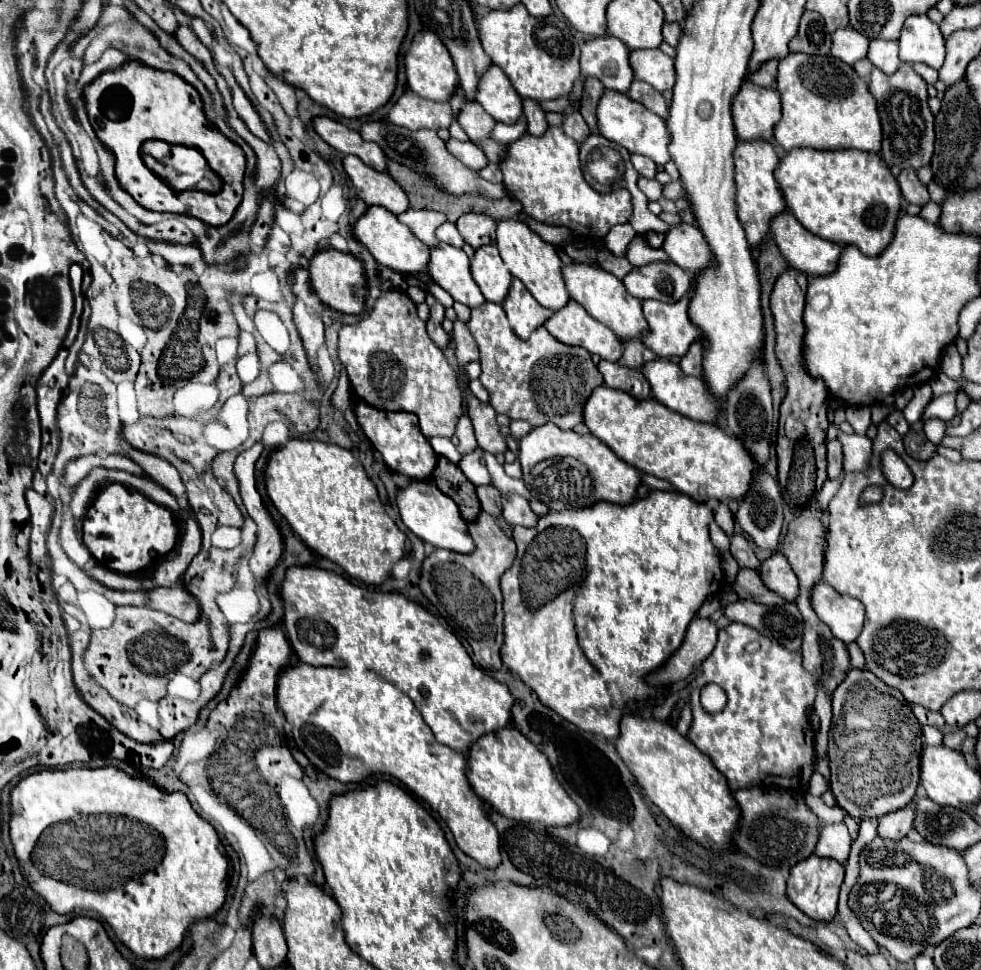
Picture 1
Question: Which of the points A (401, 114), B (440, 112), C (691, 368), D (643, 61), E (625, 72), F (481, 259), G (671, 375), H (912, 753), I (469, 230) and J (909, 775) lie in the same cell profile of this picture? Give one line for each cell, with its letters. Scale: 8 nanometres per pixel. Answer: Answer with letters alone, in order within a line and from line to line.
A B
C
D
E
F
G
H J
I

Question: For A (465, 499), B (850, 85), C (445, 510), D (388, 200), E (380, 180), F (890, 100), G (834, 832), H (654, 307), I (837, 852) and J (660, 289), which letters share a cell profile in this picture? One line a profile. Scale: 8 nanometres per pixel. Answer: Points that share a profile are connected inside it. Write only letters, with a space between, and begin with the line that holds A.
A
B
C
D E
F
G I
H
J

